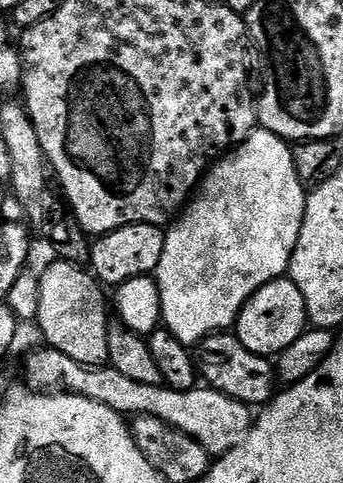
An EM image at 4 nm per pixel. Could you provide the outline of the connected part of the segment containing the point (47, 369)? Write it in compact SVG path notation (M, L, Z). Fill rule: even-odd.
M48 347L40 348L25 357L25 378L23 378L23 381L28 388L34 391L57 391L64 387L70 393L78 393L87 399L95 399L95 403L103 403L107 407L111 407L111 411L122 414L129 419L134 417L161 419L163 423L167 423L178 429L179 432L185 433L191 439L195 439L210 455L220 455L231 451L245 438L246 433L251 428L250 406L231 399L214 389L194 387L187 391L175 391L164 384L135 383L135 379L130 379L127 375L123 375L120 371L115 371L111 367L94 367L83 363L75 363L75 359L67 359L67 355L63 355L63 351Z

